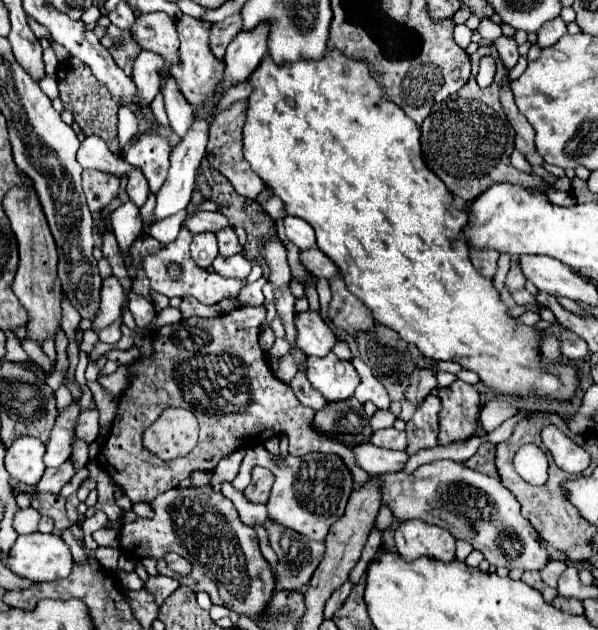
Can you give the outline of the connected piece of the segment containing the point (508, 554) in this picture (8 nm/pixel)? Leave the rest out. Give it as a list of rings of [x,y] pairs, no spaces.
[[[435,461],[421,465],[411,475],[387,473],[377,475],[381,481],[383,503],[387,503],[399,521],[421,519],[431,525],[449,529],[455,539],[463,539],[481,551],[495,567],[507,569],[543,569],[547,563],[547,549],[541,545],[533,525],[523,519],[519,503],[499,479],[477,473],[457,461]]]

